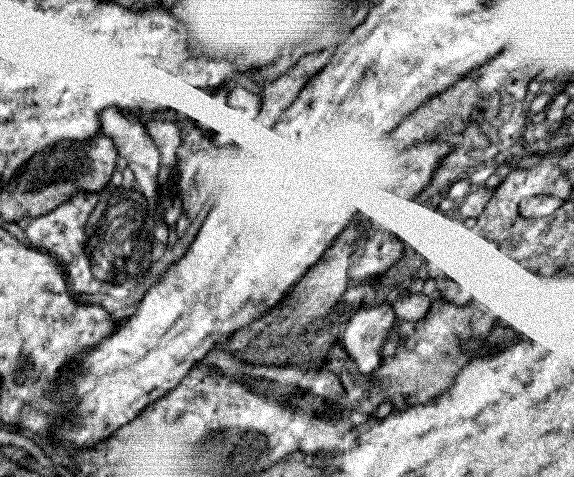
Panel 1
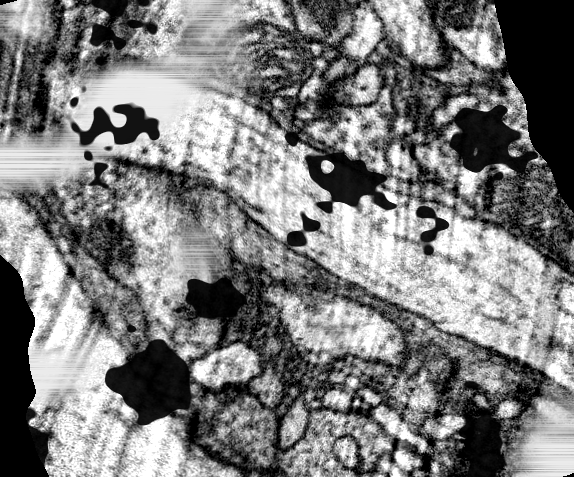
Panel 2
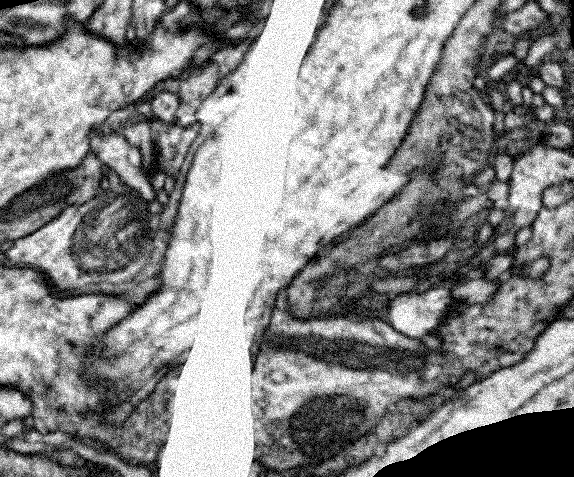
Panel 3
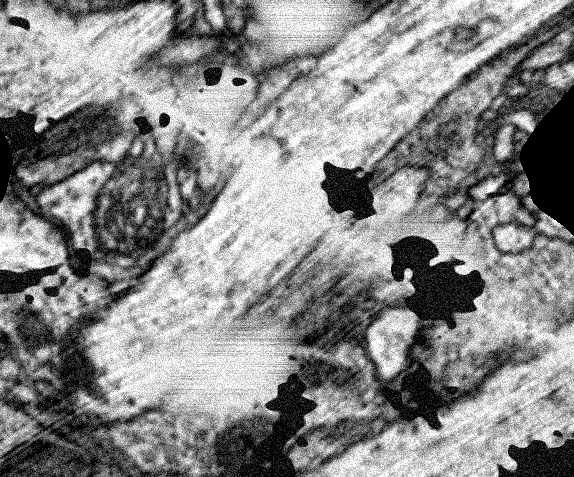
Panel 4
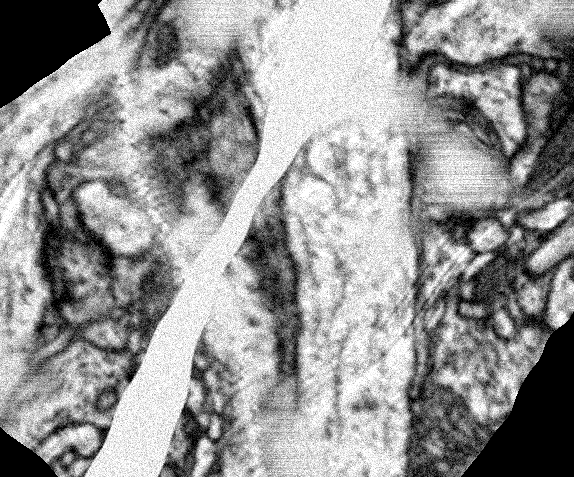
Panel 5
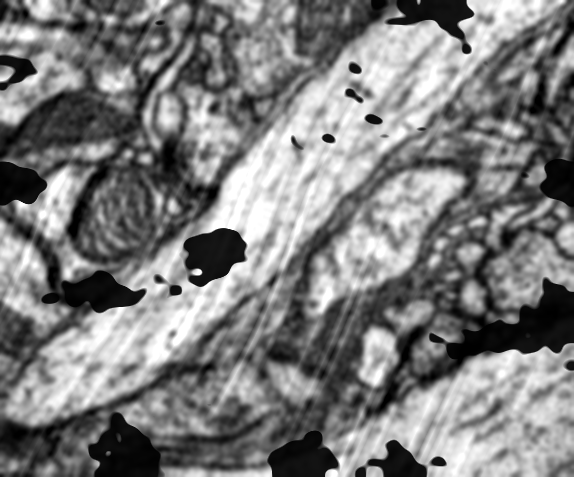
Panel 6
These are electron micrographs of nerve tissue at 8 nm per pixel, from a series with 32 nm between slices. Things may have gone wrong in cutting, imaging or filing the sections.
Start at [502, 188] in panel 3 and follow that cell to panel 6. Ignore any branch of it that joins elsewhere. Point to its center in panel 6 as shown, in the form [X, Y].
[471, 252]

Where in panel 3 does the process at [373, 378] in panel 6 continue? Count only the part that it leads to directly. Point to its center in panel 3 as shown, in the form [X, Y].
[417, 311]

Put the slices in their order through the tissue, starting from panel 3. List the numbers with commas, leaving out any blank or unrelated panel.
3, 1, 4, 2, 5, 6

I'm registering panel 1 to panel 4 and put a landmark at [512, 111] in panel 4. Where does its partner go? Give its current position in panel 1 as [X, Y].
[563, 82]

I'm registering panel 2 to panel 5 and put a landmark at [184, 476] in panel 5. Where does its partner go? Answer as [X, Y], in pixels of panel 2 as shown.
[394, 444]

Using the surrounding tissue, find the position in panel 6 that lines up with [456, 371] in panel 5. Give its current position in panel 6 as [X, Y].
[281, 46]

